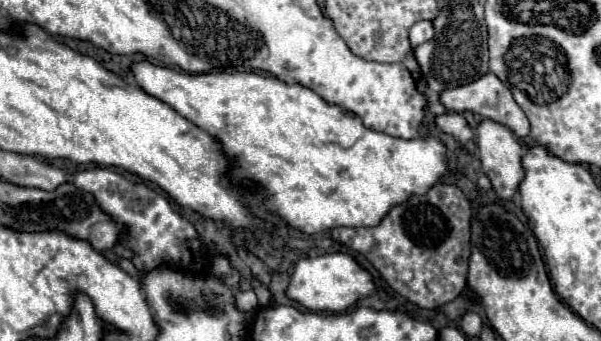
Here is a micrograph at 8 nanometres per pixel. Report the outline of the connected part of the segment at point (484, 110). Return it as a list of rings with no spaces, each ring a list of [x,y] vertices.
[[[487,73],[487,75],[483,75],[481,79],[477,79],[473,83],[455,87],[453,91],[443,91],[441,93],[441,103],[449,111],[457,111],[457,113],[461,113],[461,111],[473,111],[473,113],[481,115],[483,119],[491,119],[495,123],[501,123],[507,129],[511,129],[515,137],[527,137],[529,135],[529,121],[527,121],[525,113],[521,111],[521,107],[517,107],[511,91],[493,73]]]

